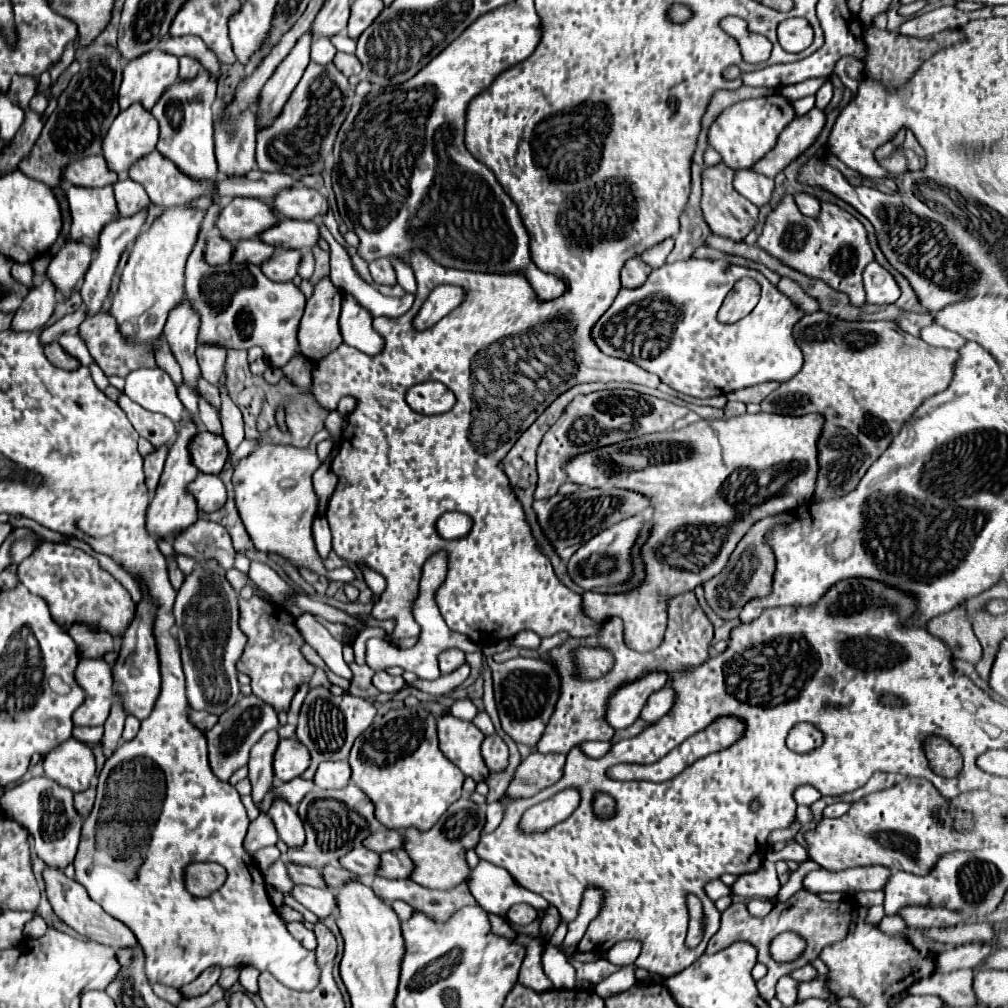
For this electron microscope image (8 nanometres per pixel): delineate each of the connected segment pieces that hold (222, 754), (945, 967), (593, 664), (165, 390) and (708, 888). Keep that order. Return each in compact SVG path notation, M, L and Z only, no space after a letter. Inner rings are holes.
M255 695L251 697L243 697L237 705L233 705L229 711L225 711L221 717L219 717L219 723L205 733L207 737L207 743L209 743L209 763L211 763L211 769L213 773L227 781L237 769L245 767L247 765L247 759L249 759L249 751L251 747L259 741L259 737L265 733L265 731L271 731L271 729L277 729L279 727L279 721L277 721L277 711L263 703L261 699L257 699Z
M991 943L959 945L937 955L937 969L941 973L949 973L955 969L971 969L971 967L977 967L989 953L993 953Z
M577 647L571 651L575 675L581 681L593 681L613 667L613 653L607 647Z
M159 367L131 371L125 377L125 393L143 409L161 413L173 423L179 423L183 419L185 407L177 397L177 389L171 383L169 375Z
M715 879L715 881L709 881L709 883L705 885L705 893L707 893L707 897L709 897L711 901L717 901L719 897L729 895L729 887L723 885L719 879Z

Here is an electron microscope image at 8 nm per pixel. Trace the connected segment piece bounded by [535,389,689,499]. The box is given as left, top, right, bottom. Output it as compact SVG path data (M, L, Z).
M613 389L613 391L595 391L583 397L575 397L557 423L545 433L539 453L537 453L537 471L539 471L539 485L535 489L535 499L545 499L557 493L559 485L563 485L565 473L563 465L575 453L585 453L587 449L599 449L605 445L613 445L619 441L627 441L633 437L641 437L647 433L667 431L673 423L689 413L687 407L677 407L669 401L643 395L629 389Z

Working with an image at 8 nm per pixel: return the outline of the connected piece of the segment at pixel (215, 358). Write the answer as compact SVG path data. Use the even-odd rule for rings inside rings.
M199 345L197 351L197 361L201 367L201 375L205 381L211 385L219 385L219 379L223 375L223 363L227 351L223 347L213 347L213 345Z

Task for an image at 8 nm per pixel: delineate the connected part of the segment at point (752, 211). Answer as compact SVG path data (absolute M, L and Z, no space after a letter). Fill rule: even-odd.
M717 163L713 167L705 167L701 173L703 179L703 197L701 197L701 209L703 209L703 217L711 229L711 233L721 235L721 237L729 237L733 241L743 241L749 231L755 227L757 217L759 217L759 209L745 197L741 197L739 193L735 193L733 189L733 177L735 177L735 169Z

